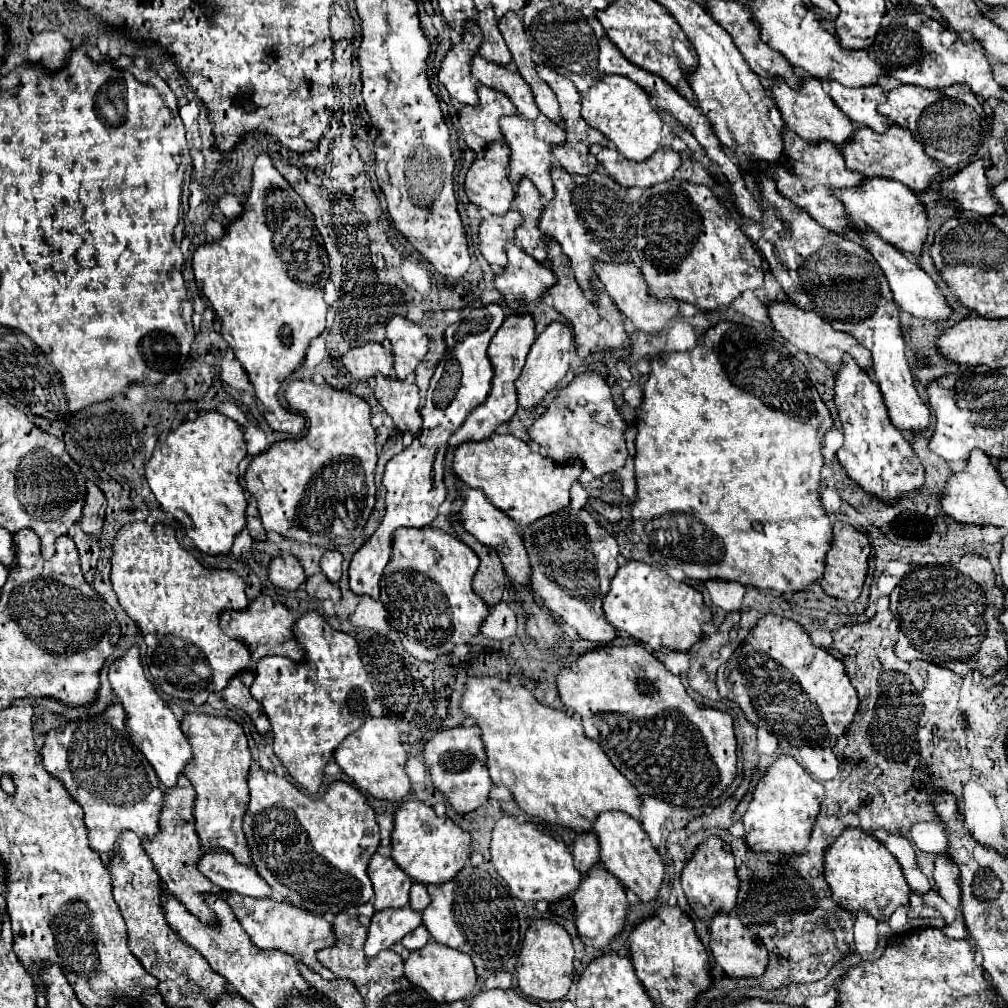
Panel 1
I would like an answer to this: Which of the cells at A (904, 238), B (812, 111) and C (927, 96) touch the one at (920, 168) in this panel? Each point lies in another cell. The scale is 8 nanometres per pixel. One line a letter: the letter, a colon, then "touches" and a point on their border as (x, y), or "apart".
A: touches (897, 180)
B: touches (851, 139)
C: touches (920, 143)

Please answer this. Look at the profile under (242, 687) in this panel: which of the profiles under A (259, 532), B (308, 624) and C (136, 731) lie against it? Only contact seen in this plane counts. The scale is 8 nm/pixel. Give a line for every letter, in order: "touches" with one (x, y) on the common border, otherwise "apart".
A: apart
B: touches (260, 703)
C: apart

